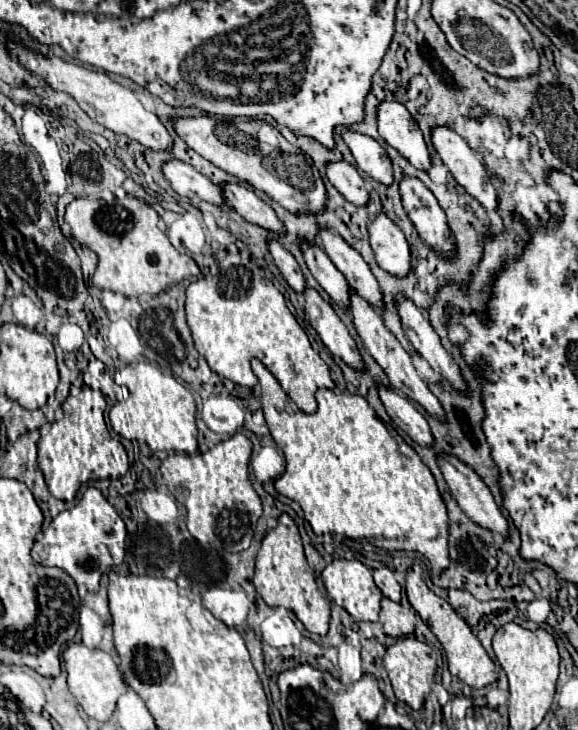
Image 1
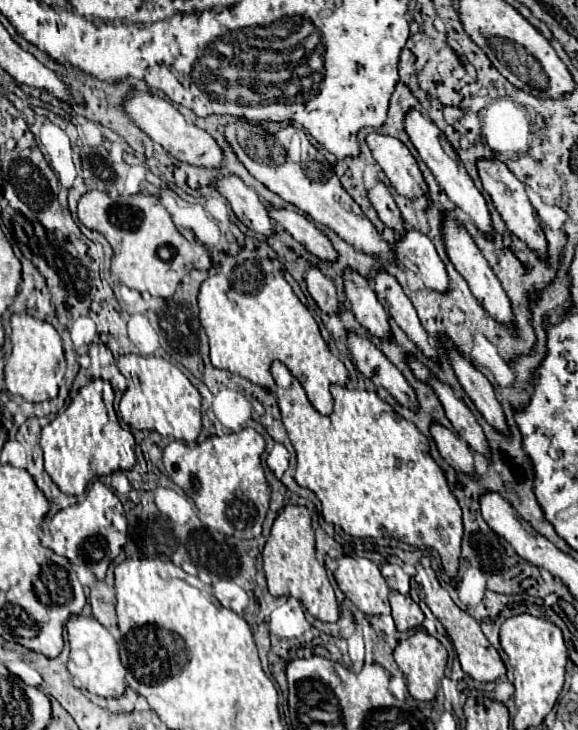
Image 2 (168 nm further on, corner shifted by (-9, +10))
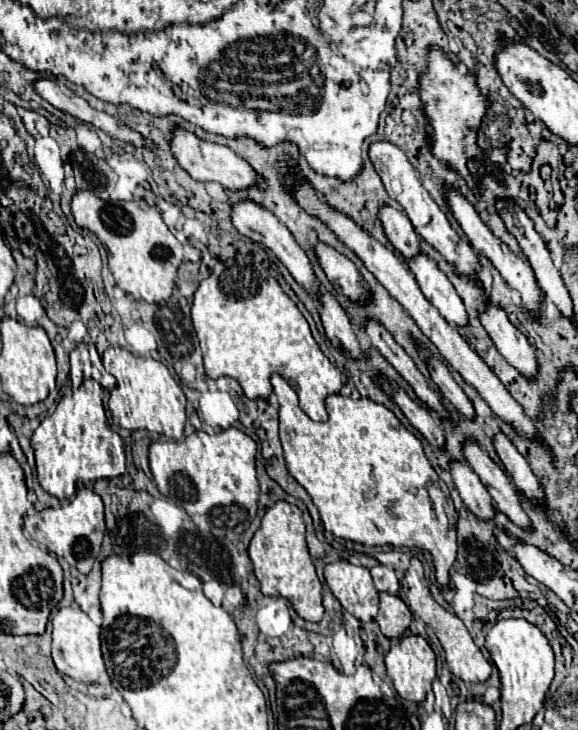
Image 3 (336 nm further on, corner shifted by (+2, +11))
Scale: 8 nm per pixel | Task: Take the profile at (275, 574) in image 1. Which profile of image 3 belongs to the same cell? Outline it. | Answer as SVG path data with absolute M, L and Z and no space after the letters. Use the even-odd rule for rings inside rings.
M286 501L274 503L266 515L262 517L260 529L254 533L248 555L254 565L254 573L260 581L264 595L282 595L286 597L294 611L304 621L318 623L324 615L322 607L322 583L320 583L314 563L310 559L306 539L304 539L304 523L302 523L302 511L296 505L290 505Z

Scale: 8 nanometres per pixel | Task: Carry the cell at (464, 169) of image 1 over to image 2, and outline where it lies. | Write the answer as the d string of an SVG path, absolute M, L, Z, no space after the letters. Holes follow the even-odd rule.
M479 158L477 160L477 172L479 172L479 178L483 182L483 188L489 192L497 212L501 214L503 222L507 224L507 228L519 236L523 242L527 242L527 246L535 252L539 252L539 256L543 258L545 256L545 246L547 246L547 240L539 228L539 222L537 222L537 214L535 214L535 208L531 206L527 194L525 194L525 188L523 184L515 178L515 176L499 176L499 160L495 158Z

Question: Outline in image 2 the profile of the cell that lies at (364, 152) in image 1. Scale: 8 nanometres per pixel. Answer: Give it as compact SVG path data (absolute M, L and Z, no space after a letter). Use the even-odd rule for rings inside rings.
M377 132L367 134L365 140L373 152L375 162L381 166L381 170L389 178L391 186L401 196L419 198L425 194L427 186L419 172L417 160L411 156L409 148L401 140L397 140L393 136L377 134Z

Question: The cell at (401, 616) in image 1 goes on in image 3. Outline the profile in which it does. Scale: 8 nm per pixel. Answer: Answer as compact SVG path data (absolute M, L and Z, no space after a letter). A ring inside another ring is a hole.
M390 593L379 594L379 612L376 622L388 639L400 637L410 627L412 619L410 609L400 597L390 595Z

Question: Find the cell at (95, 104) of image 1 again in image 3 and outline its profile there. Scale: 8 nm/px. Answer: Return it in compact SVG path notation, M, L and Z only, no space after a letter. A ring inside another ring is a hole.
M176 127L172 133L172 153L178 159L180 167L186 169L190 173L190 177L196 181L202 181L202 183L216 181L228 191L244 191L248 187L262 187L264 185L264 179L254 171L254 167L248 161L244 161L242 157L238 157L230 147L202 141L194 133L184 131L180 127Z

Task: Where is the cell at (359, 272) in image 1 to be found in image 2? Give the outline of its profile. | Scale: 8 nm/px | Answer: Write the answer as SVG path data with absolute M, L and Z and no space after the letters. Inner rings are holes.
M377 270L373 272L373 292L377 294L379 302L387 310L387 314L399 324L399 328L421 348L421 352L429 358L437 358L437 348L427 342L427 332L421 328L417 312L411 300L405 296L399 282L387 272Z

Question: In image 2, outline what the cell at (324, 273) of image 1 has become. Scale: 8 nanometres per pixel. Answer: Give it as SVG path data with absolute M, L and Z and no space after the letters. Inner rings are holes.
M345 268L343 284L345 284L345 298L351 304L351 310L357 322L365 326L373 336L387 338L389 336L387 312L383 310L381 302L377 300L375 292L371 290L367 276L357 274L353 268Z

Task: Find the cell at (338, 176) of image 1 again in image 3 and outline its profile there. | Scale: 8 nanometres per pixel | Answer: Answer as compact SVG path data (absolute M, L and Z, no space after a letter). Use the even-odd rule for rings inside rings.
M380 209L380 219L386 231L388 241L394 245L394 249L404 257L412 259L422 253L420 249L420 237L416 235L412 223L402 211L396 209Z

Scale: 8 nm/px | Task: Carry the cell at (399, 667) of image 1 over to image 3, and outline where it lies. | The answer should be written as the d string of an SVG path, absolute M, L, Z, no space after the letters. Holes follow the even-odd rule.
M410 635L392 645L386 669L402 699L422 703L436 677L436 657L424 637Z

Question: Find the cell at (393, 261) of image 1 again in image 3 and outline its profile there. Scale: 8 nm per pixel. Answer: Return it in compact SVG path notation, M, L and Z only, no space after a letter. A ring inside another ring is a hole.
M424 253L416 257L416 261L406 261L408 269L414 273L422 293L426 299L440 311L440 315L456 327L468 325L468 313L464 309L462 299L458 297L454 285L448 281L444 273L440 273L438 265L428 259Z

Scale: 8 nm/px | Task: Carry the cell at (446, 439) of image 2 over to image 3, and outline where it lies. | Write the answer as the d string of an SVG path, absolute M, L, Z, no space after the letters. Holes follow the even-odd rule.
M452 461L450 471L466 509L474 513L478 519L484 521L494 519L494 501L486 491L486 487L482 485L480 477L462 461Z

